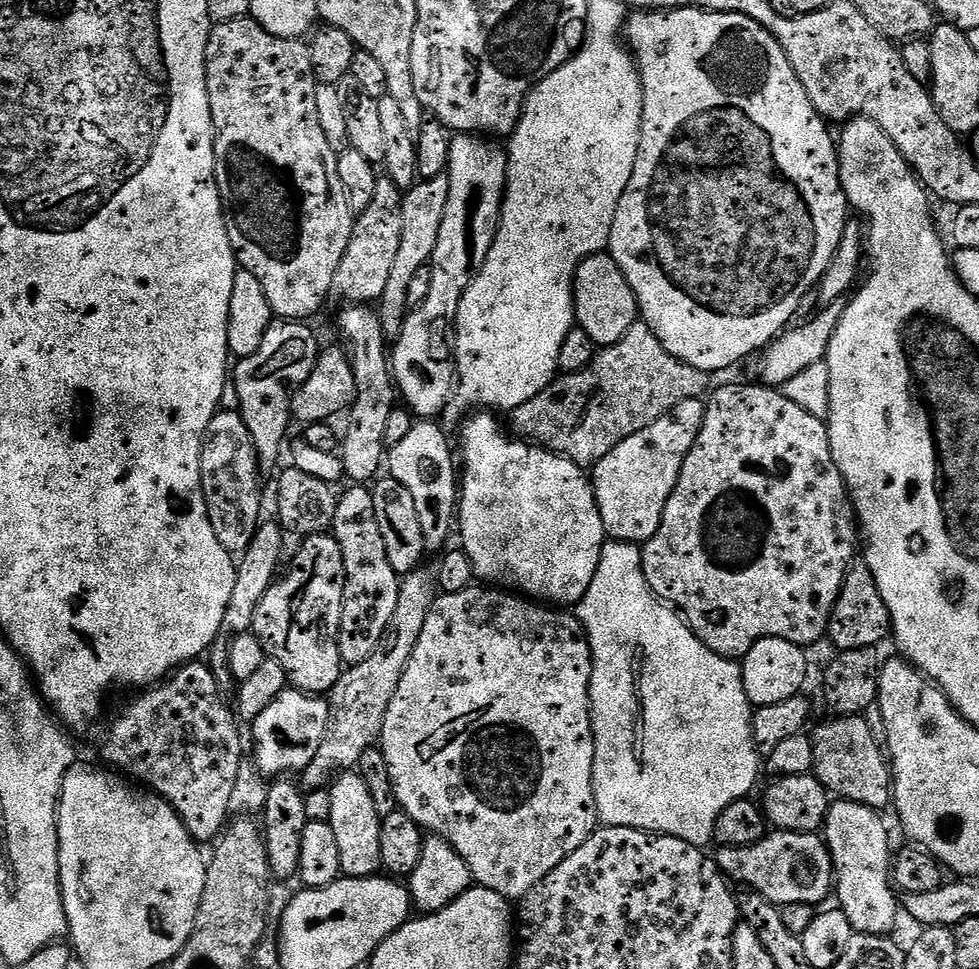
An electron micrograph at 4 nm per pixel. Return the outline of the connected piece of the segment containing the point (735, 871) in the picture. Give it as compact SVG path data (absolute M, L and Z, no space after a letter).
M769 831L764 839L750 846L737 848L721 847L720 853L715 853L714 859L720 871L733 885L744 884L745 889L762 894L771 904L783 906L790 902L806 902L813 906L820 906L827 896L834 892L834 873L832 870L832 856L828 846L824 843L823 835L815 832L781 832Z

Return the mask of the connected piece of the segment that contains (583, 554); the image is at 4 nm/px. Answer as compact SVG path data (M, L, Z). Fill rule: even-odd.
M480 410L469 415L463 421L460 432L460 448L464 451L464 464L462 460L462 487L458 492L458 536L462 550L470 558L470 562L476 571L475 579L488 586L499 586L504 590L515 590L525 597L537 602L543 602L548 606L575 606L581 598L590 590L590 582L594 582L594 574L598 570L600 555L606 543L602 518L598 514L598 502L594 498L592 481L586 475L585 469L579 468L574 462L570 462L564 456L541 448L531 442L525 442L519 438L513 438L507 431L500 429L497 417L491 411Z

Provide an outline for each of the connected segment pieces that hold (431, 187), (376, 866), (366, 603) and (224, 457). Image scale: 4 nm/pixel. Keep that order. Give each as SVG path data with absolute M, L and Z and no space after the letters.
M447 175L435 176L429 180L420 180L415 186L404 192L402 202L402 242L398 245L398 255L390 269L390 279L386 281L386 290L382 290L378 301L380 321L385 337L395 338L408 316L410 305L410 282L418 270L429 267L434 246L438 246L438 230L442 230L442 214L446 214L446 202L450 198L450 182Z
M341 772L333 779L330 785L330 818L327 822L338 842L338 862L345 877L374 876L381 871L382 846L378 842L382 834L381 819L374 806L374 798L370 798L370 790L366 782L362 782L359 772Z
M348 486L345 492L339 493L330 535L342 546L342 562L346 570L338 654L345 665L351 666L366 662L388 633L394 610L398 607L402 578L394 566L390 566L382 526L378 526L378 514L374 510L374 498L367 487Z
M221 410L210 422L208 437L204 441L200 455L200 473L202 474L202 490L210 518L210 526L214 526L214 534L218 538L218 542L222 542L222 546L227 552L244 553L250 546L257 528L262 523L262 517L260 517L260 479L262 479L262 473L254 450L254 438L250 438L250 430L246 430L246 422L240 416L239 411L225 412Z

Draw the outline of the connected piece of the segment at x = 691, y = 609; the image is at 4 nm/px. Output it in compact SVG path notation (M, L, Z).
M759 382L751 383L728 384L717 392L715 389L707 397L702 430L682 466L682 474L678 474L674 494L670 494L670 502L666 502L662 526L658 526L658 534L654 534L654 538L642 545L640 554L642 570L652 592L684 617L692 633L708 649L727 660L735 661L743 658L754 646L754 642L762 638L786 638L786 642L801 646L816 644L820 639L823 641L828 631L830 614L834 610L834 602L838 602L838 594L846 578L846 570L858 556L858 517L848 487L844 485L844 476L838 470L834 454L830 450L827 423L814 418L814 414L806 414L806 410L790 402L790 398L786 398L783 391Z

